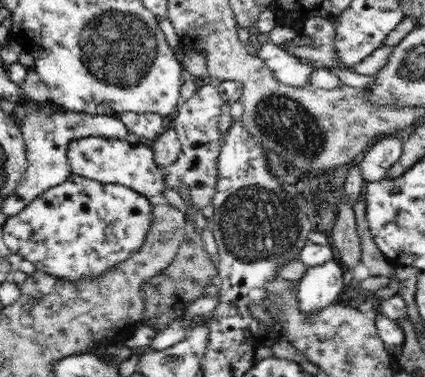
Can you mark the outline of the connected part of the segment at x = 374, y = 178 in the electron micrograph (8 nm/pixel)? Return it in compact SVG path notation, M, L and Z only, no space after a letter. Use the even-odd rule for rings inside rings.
M394 137L385 138L385 140L378 141L372 146L362 162L359 162L364 184L380 182L380 179L385 180L389 168L395 162L399 162L402 144L402 139Z

